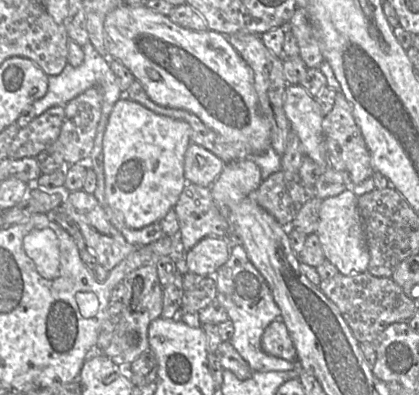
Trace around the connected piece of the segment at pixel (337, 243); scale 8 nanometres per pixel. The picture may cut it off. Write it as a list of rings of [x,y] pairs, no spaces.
[[[352,188],[334,197],[322,200],[316,234],[322,245],[325,258],[343,275],[367,272],[370,254],[364,228],[358,211],[358,196]]]

